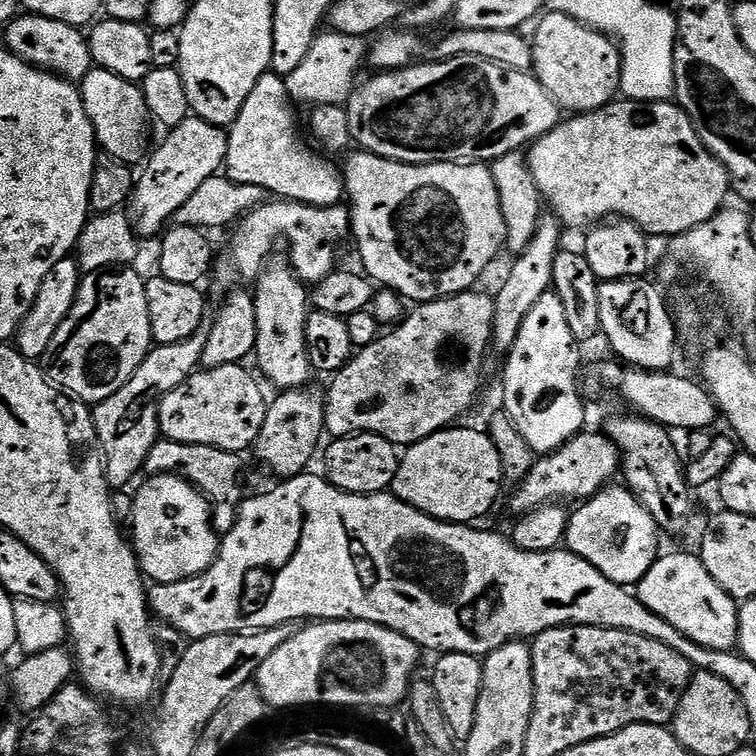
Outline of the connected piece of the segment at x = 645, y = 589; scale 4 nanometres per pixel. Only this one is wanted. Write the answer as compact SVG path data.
M672 552L669 556L661 555L646 570L634 591L640 601L654 614L666 618L674 630L686 634L698 646L706 646L710 650L733 651L737 647L738 618L740 609L737 601L732 599L706 570L699 555L688 552Z

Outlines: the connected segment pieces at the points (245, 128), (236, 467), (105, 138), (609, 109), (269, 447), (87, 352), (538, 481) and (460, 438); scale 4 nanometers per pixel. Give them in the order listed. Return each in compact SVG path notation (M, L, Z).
M269 70L265 72L262 78L258 78L257 84L254 85L254 90L250 90L250 98L246 98L246 102L242 106L242 110L236 116L235 122L233 122L227 129L228 134L228 159L226 161L226 175L229 180L238 182L239 184L249 184L250 186L262 186L266 191L276 198L283 198L286 200L295 200L297 204L312 204L316 208L329 208L335 204L341 203L345 199L346 189L344 186L344 173L339 167L336 168L331 164L327 155L315 152L312 148L307 148L304 145L304 140L300 137L300 132L296 129L296 109L292 100L291 94L287 90L285 84L285 77L276 75L275 72Z
M160 438L157 439L155 446L150 450L143 471L148 476L181 476L186 483L194 485L207 498L212 509L212 529L218 534L223 534L234 530L234 522L240 517L240 505L246 499L246 491L244 492L244 458L239 452L218 450L214 446L183 444L182 442Z
M95 66L86 74L86 78L81 80L80 89L83 106L86 108L87 117L90 118L91 124L94 126L99 149L116 159L113 161L116 161L119 165L141 165L147 159L150 150L150 144L148 148L148 124L150 125L150 117L148 115L148 107L145 104L143 89L135 81L119 78L118 75L111 74L105 68Z
M617 98L611 104L607 104L604 108L599 108L597 112L582 112L573 115L571 118L565 119L554 130L550 130L541 140L535 141L527 149L528 169L534 178L534 182L538 186L543 203L550 207L551 215L560 221L565 229L568 228L584 228L599 225L601 222L607 221L609 218L619 218L629 220L631 224L636 224L649 237L668 236L667 238L675 238L681 236L684 232L694 230L698 226L702 226L702 222L706 222L710 218L714 218L716 213L725 207L728 192L730 196L730 181L728 179L728 171L726 166L722 166L722 162L714 154L710 154L710 150L698 138L698 134L694 130L694 126L690 122L690 118L680 108L680 105L667 100L626 100Z
M312 386L302 388L286 388L279 394L280 396L271 397L266 418L262 422L262 430L258 434L254 445L254 453L273 472L276 478L287 478L290 476L299 476L309 471L308 463L316 456L316 447L320 444L320 439L325 439L326 429L324 427L324 406L326 396L323 391L315 392Z
M117 266L104 268L100 272L87 273L81 279L76 301L66 322L58 326L58 334L54 334L54 342L50 342L50 350L46 350L43 363L46 365L49 381L79 403L95 406L110 398L110 394L122 390L122 386L126 386L134 370L138 370L138 366L154 347L150 310L144 289L146 280L134 269L135 267L132 266Z
M591 430L575 436L570 442L566 442L557 452L549 456L539 457L533 463L530 474L525 480L515 485L516 493L512 496L512 508L516 514L527 514L535 508L542 508L545 504L553 502L568 502L564 500L576 500L583 502L591 496L597 496L604 488L617 479L621 471L622 461L620 451L607 435L595 436Z
M449 426L443 432L435 432L425 440L407 445L390 492L436 520L472 524L480 522L495 506L505 478L498 450L487 431L460 427Z

